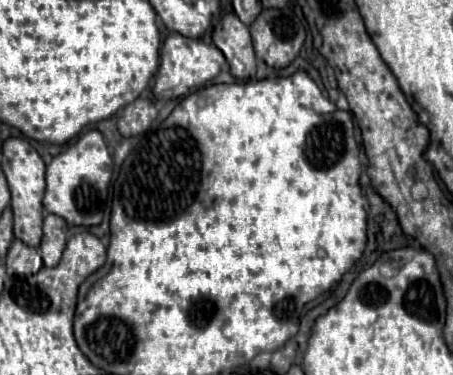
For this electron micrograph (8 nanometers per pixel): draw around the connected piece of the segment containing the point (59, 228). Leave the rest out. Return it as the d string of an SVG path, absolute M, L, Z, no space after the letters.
M49 214L45 218L43 240L39 246L45 266L57 266L57 262L65 250L65 244L67 244L67 232L69 232L67 222L61 216Z

